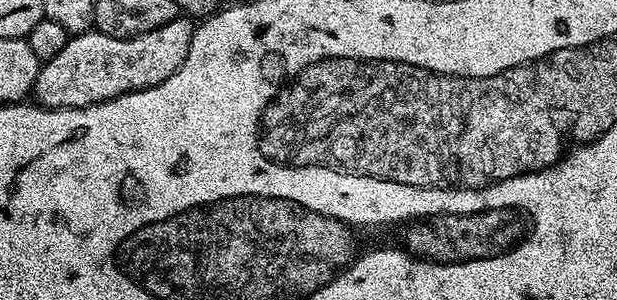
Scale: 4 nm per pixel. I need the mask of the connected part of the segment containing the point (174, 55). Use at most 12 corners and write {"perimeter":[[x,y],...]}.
{"perimeter":[[196,25],[124,40],[72,35],[40,67],[45,108],[88,108],[157,86]]}

